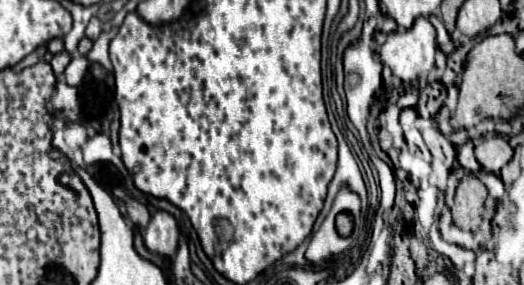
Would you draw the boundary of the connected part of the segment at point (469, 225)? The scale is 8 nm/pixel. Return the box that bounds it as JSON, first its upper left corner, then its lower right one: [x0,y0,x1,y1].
[450,174,486,232]

